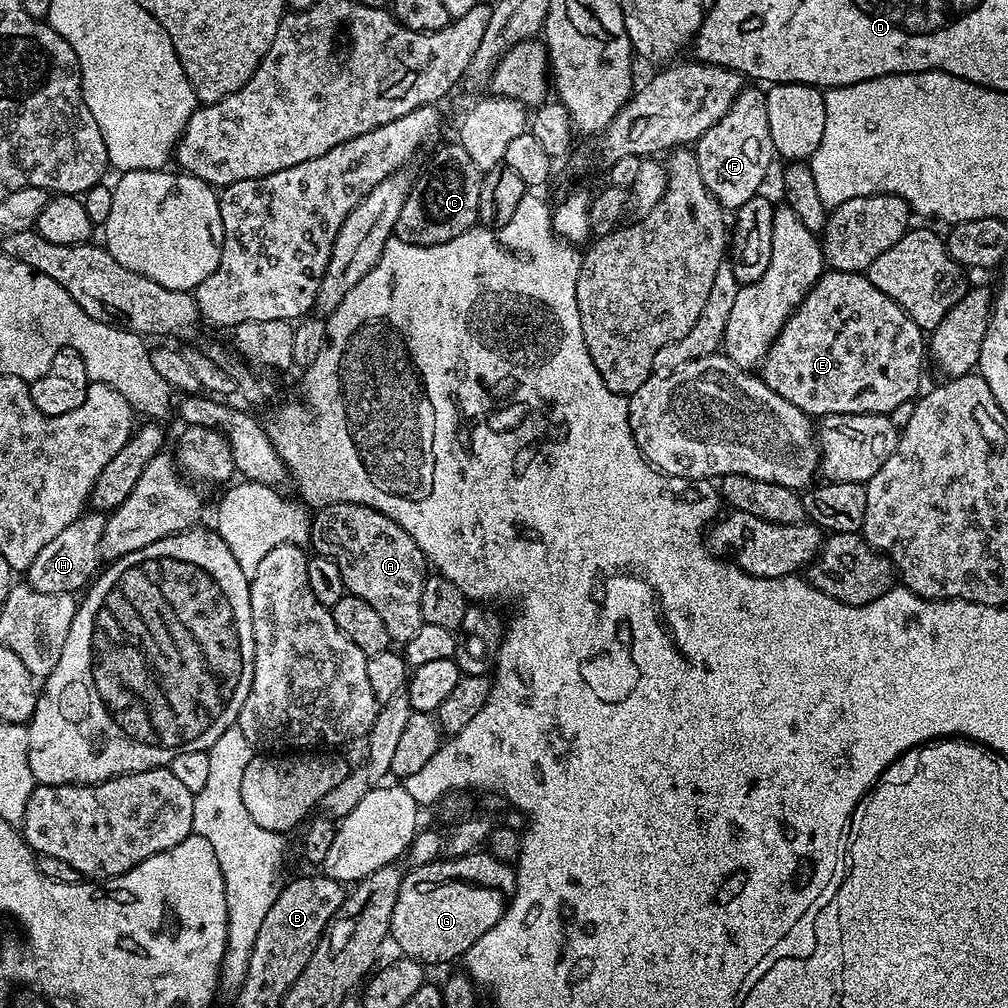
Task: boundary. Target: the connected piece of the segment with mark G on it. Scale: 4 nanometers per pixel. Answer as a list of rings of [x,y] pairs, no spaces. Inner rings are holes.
[[[471,852],[462,858],[430,862],[426,866],[405,871],[404,881],[398,890],[398,902],[394,902],[394,914],[390,918],[390,940],[396,943],[403,955],[418,960],[425,966],[459,961],[502,918],[516,892],[516,868],[494,858],[491,852]]]

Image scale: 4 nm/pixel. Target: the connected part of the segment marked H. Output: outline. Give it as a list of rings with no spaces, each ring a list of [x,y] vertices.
[[[90,510],[81,514],[74,522],[70,522],[70,526],[66,526],[66,530],[62,530],[62,534],[58,534],[58,538],[53,538],[40,551],[38,558],[30,562],[26,583],[34,590],[38,590],[38,594],[66,594],[67,592],[76,594],[87,589],[102,564],[100,539],[104,533],[105,519],[105,513]]]

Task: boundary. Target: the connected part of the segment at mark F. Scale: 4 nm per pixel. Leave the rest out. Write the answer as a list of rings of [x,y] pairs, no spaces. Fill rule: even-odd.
[[[759,87],[741,88],[726,114],[694,145],[698,174],[702,174],[706,190],[710,190],[725,210],[735,210],[742,202],[750,202],[750,198],[758,195],[776,156],[776,147],[770,138],[770,118],[766,118],[766,95],[756,88]]]

